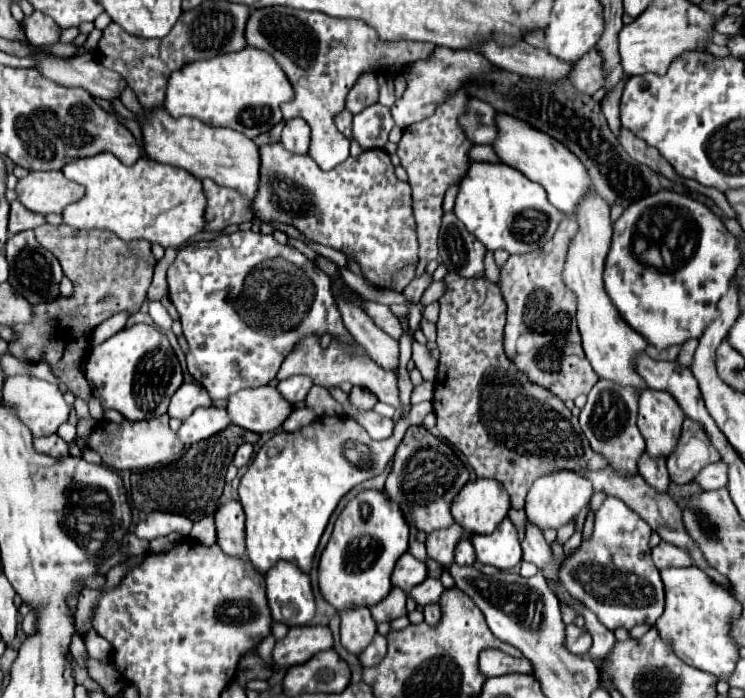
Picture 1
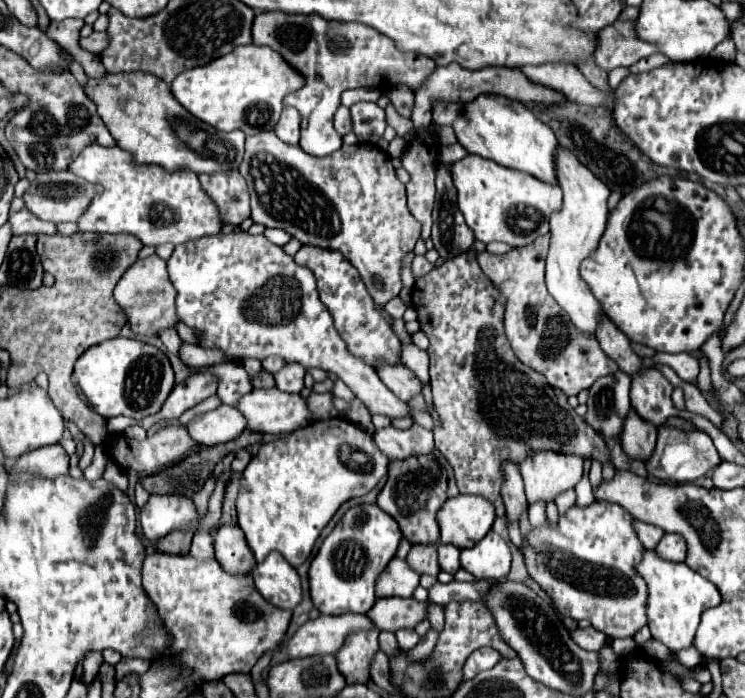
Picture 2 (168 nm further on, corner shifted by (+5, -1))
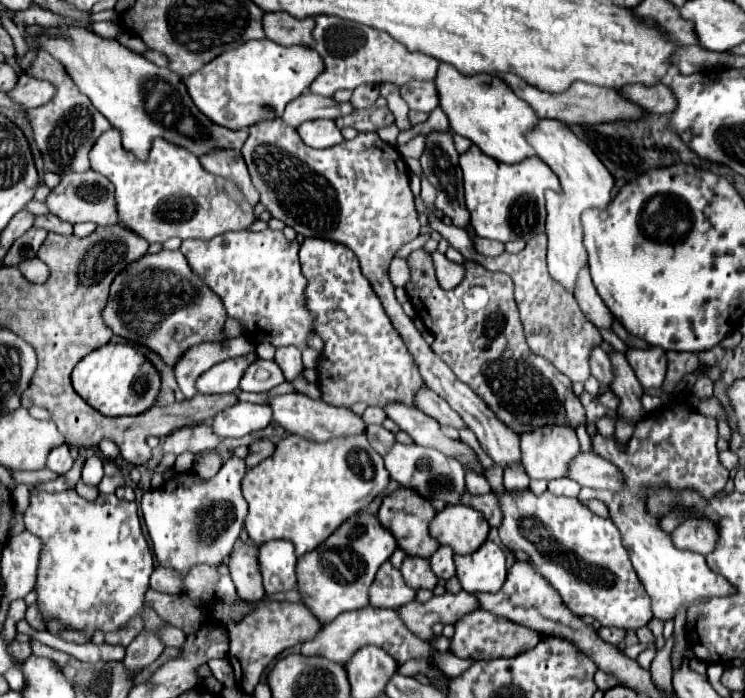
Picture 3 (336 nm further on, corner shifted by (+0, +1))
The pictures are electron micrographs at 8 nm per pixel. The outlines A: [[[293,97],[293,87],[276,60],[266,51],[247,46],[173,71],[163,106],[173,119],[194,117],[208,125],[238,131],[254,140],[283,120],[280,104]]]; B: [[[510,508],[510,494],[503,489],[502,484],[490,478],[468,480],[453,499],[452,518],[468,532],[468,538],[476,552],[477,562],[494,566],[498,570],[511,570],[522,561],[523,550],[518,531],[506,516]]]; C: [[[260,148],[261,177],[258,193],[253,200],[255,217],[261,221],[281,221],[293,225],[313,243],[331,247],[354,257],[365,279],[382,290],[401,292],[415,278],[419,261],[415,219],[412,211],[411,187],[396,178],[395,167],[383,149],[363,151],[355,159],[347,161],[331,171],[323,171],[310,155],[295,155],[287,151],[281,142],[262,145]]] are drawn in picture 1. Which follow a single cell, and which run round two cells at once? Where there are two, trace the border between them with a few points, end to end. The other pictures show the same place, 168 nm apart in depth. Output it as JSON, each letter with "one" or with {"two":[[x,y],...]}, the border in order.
{"A":"one","B":{"two":[[506,517],[490,532],[468,533]]},"C":"one"}

